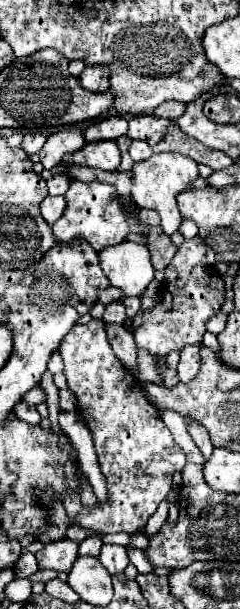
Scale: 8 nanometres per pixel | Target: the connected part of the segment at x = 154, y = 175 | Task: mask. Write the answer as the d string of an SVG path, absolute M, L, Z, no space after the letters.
M157 153L151 155L149 159L135 163L133 165L133 187L131 187L131 197L135 201L137 207L145 207L145 209L155 209L161 215L163 221L163 231L167 235L175 233L179 229L181 223L181 215L177 211L175 205L175 197L185 191L185 187L197 179L199 171L195 161L189 161L189 157L181 157L181 153Z

